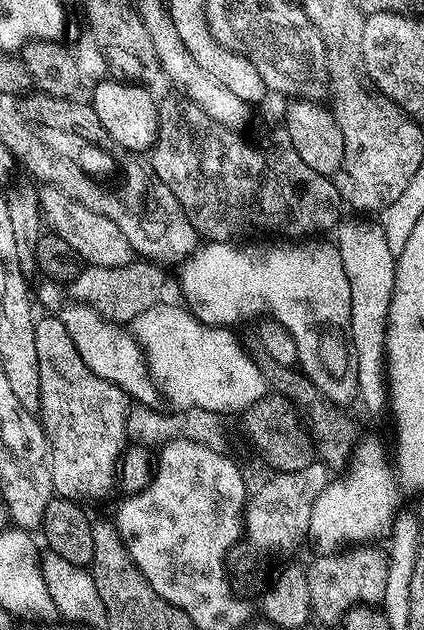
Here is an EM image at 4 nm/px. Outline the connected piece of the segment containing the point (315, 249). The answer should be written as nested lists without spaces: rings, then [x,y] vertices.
[[[305,238],[300,242],[253,244],[250,248],[232,248],[234,245],[229,242],[206,243],[180,267],[180,299],[192,316],[214,326],[233,326],[241,300],[269,304],[273,310],[272,317],[283,322],[283,326],[287,326],[287,330],[291,330],[295,338],[300,371],[304,372],[311,382],[315,382],[315,386],[319,386],[321,393],[332,404],[349,406],[352,400],[358,399],[356,358],[347,339],[351,322],[351,291],[336,243],[324,244],[319,239],[321,238]]]

